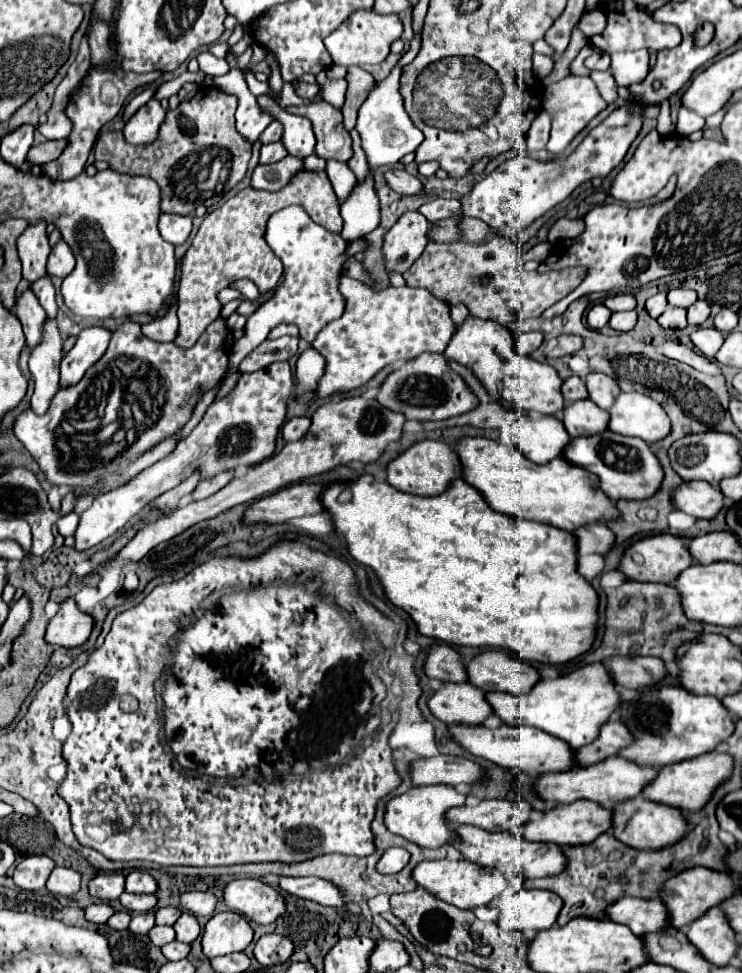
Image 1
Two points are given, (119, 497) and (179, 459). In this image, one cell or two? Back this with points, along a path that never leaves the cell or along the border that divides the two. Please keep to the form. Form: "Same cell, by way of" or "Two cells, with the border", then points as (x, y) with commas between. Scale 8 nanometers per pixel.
Same cell, by way of (148, 480)

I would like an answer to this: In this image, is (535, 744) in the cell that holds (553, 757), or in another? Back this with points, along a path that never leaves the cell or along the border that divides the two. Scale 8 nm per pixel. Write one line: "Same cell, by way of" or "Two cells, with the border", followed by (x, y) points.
Same cell, by way of (554, 755)

